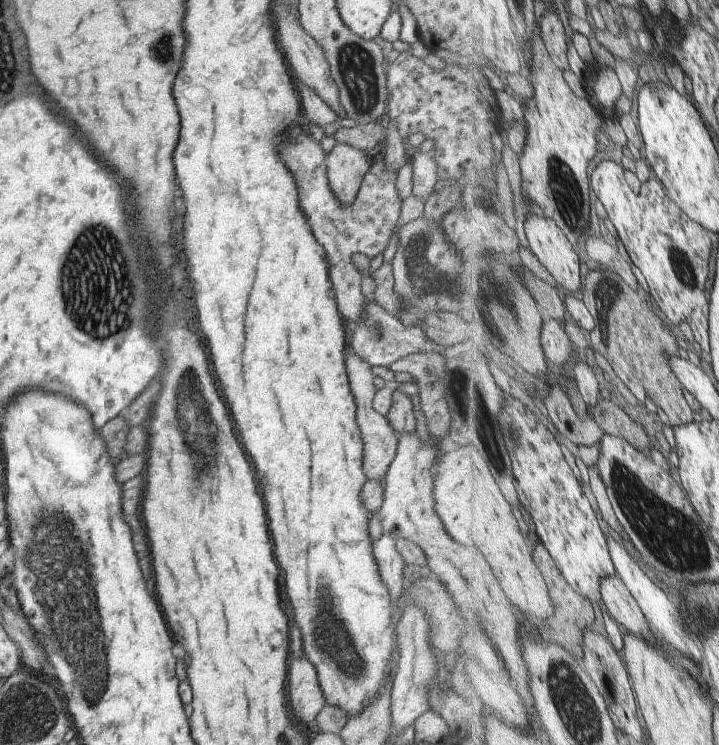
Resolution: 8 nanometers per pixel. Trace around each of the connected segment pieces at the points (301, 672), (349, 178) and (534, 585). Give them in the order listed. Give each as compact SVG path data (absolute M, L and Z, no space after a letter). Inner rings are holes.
M306 657L290 662L288 696L301 726L312 726L325 705L325 698L316 668Z
M336 143L326 159L326 178L332 194L342 206L356 200L364 174L368 172L367 153L344 143Z
M448 445L435 465L435 514L455 542L480 548L495 571L510 600L524 613L544 620L556 615L543 571L532 556L530 544L520 528L512 504L508 504L498 480L482 458L480 449Z

